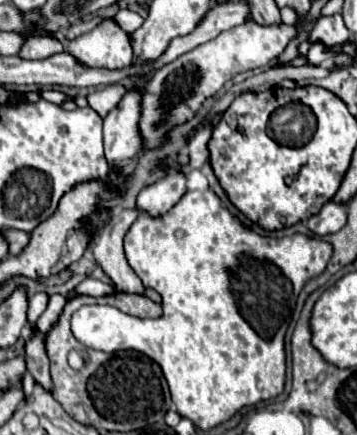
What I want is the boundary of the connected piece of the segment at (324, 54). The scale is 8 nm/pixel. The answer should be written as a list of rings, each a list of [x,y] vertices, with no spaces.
[[[321,41],[313,43],[311,49],[309,49],[309,53],[307,53],[307,59],[309,59],[311,65],[321,65],[323,61],[333,59],[333,57],[335,57],[335,51],[331,47],[325,47]]]

